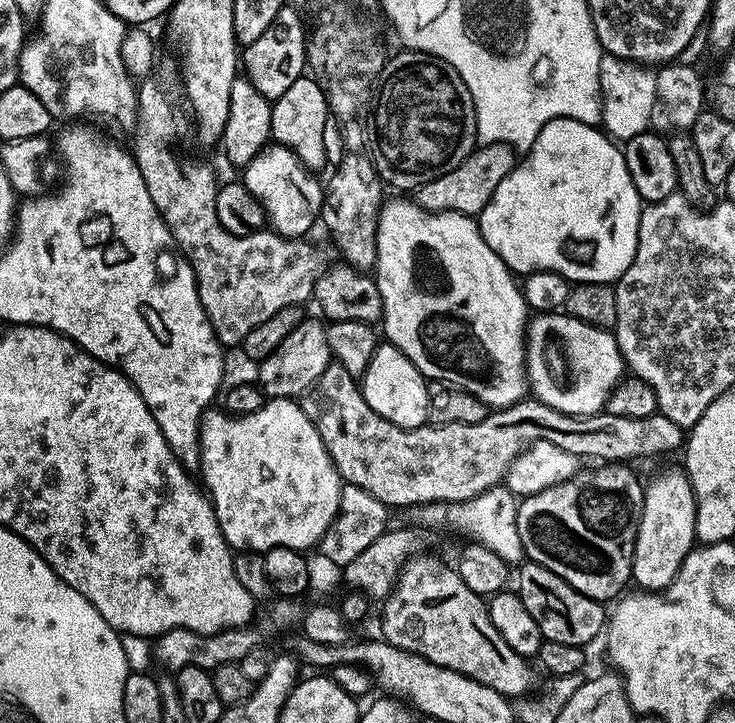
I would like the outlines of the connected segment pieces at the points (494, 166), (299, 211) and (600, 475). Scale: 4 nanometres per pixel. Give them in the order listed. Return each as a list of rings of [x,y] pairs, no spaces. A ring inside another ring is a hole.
[[[488,144],[477,147],[461,164],[454,166],[454,170],[450,170],[446,174],[442,174],[415,189],[415,203],[419,204],[427,212],[457,212],[463,216],[479,217],[480,212],[490,202],[494,190],[498,190],[498,182],[502,182],[502,178],[506,178],[506,174],[510,174],[510,170],[516,167],[517,163],[517,155],[505,145]]]
[[[269,143],[242,169],[242,183],[268,211],[268,224],[281,236],[304,238],[322,216],[325,189],[289,148]]]
[[[629,467],[613,468],[616,468],[613,472],[594,472],[590,476],[582,474],[565,484],[523,497],[517,510],[517,528],[525,557],[531,563],[546,566],[546,570],[554,570],[554,574],[558,574],[558,578],[566,578],[574,590],[601,602],[615,601],[632,580],[634,546],[640,515],[644,513],[645,485],[626,469]]]

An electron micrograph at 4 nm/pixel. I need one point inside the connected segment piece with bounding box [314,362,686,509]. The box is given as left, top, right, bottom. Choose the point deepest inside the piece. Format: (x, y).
(443, 464)

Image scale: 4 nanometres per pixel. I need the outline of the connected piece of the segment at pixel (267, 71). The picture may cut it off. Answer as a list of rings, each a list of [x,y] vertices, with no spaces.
[[[285,6],[278,10],[274,22],[258,38],[258,42],[250,42],[242,52],[242,68],[246,71],[246,78],[252,85],[268,99],[275,102],[279,96],[286,94],[290,86],[298,77],[305,75],[306,72],[306,24],[300,21],[298,13],[292,6]]]

